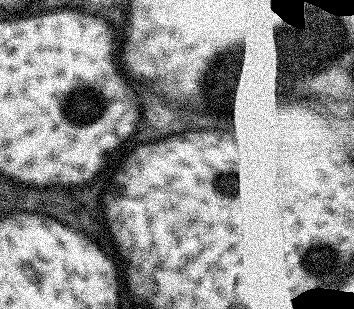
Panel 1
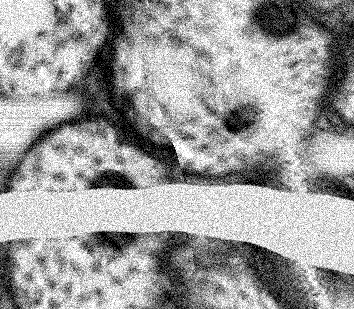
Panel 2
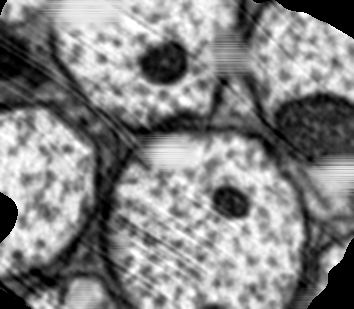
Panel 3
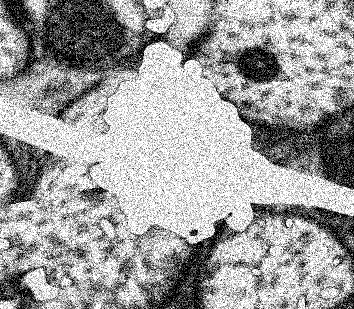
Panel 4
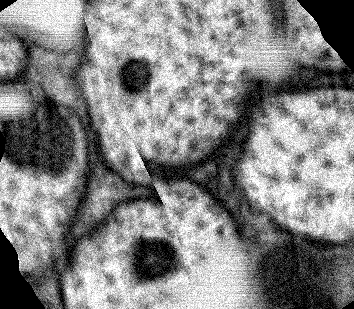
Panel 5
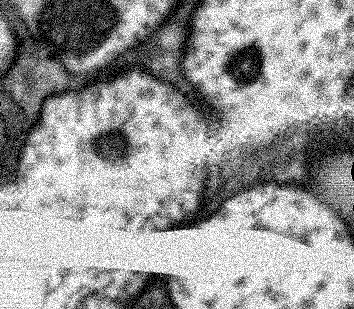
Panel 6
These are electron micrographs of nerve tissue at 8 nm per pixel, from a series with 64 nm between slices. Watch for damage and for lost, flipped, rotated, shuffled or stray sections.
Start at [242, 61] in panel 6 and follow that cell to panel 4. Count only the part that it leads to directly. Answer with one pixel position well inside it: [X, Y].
[291, 57]

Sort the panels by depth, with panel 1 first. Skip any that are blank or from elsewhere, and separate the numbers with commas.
1, 2, 3, 4, 5, 6

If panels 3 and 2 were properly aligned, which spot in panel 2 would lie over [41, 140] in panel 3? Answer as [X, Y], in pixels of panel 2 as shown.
[38, 69]

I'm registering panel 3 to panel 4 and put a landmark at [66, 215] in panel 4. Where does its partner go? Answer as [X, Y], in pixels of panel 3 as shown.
[239, 239]

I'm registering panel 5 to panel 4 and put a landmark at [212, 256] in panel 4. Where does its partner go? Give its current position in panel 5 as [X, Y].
[257, 131]

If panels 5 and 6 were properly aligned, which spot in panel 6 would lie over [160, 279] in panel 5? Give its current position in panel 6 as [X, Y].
[266, 62]

